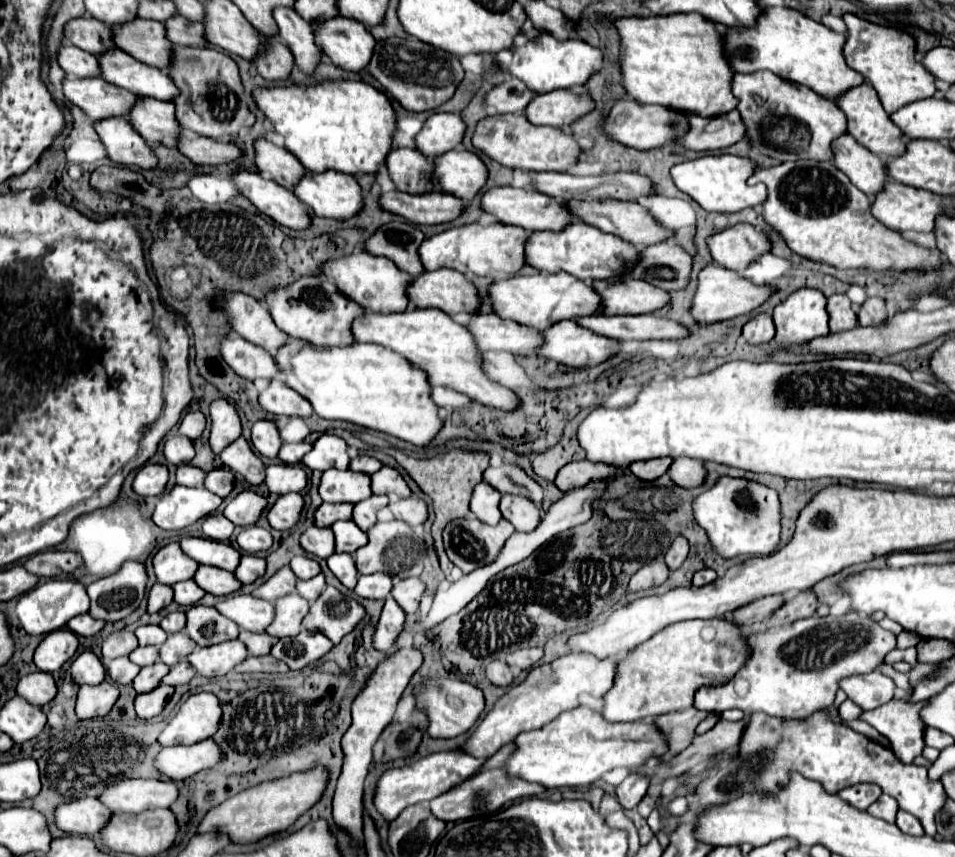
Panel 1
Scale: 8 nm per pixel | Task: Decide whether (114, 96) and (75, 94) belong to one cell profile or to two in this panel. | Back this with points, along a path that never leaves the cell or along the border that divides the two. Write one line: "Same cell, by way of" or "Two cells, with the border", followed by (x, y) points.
Same cell, by way of (81, 103)

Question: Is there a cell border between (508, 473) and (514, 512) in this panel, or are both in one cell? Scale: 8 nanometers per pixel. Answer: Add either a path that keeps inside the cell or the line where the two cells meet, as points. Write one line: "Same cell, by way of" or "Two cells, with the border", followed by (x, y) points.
Two cells, with the border (502, 495), (508, 493), (518, 494), (529, 498), (529, 500), (532, 500), (536, 505), (539, 506)

